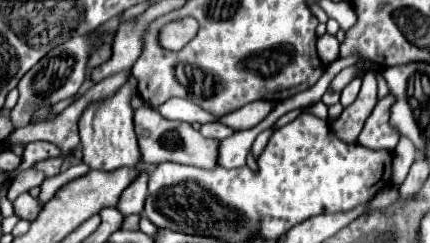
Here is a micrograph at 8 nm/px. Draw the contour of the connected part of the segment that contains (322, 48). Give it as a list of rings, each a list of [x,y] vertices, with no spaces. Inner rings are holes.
[[[325,33],[323,37],[317,39],[317,51],[323,61],[335,61],[339,57],[339,41],[337,37]]]

